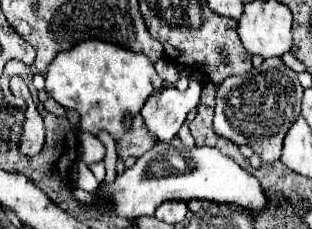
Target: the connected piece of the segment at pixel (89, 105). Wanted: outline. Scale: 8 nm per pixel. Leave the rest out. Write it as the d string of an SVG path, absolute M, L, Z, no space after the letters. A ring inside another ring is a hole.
M88 40L74 46L74 50L58 54L46 72L46 92L64 108L72 108L80 114L82 132L98 136L100 130L106 130L116 142L120 160L130 156L140 158L158 144L158 138L146 128L140 110L162 86L162 78L158 78L154 64L144 54L134 54L98 40ZM126 114L132 116L130 126L124 124Z

